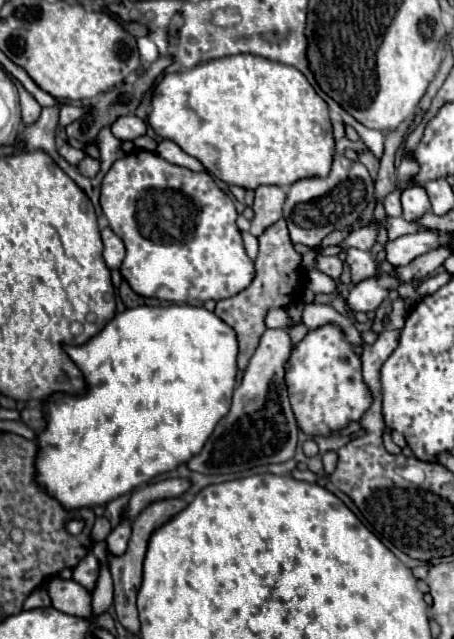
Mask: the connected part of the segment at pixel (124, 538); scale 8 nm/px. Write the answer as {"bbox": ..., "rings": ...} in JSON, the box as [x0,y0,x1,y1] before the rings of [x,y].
{"bbox":[107,520,131,556],"rings":[[[121,520],[121,524],[107,536],[107,552],[111,556],[121,556],[127,550],[127,542],[131,538],[131,524],[127,520]]]}

